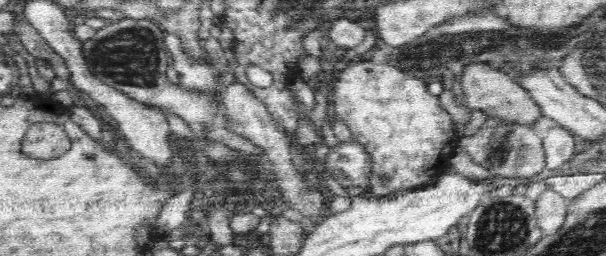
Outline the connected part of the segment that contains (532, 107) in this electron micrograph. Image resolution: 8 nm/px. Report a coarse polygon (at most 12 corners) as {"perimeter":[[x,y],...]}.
{"perimeter":[[478,63],[460,83],[467,106],[534,128],[543,116],[510,74]]}

